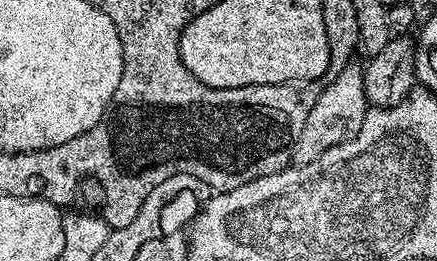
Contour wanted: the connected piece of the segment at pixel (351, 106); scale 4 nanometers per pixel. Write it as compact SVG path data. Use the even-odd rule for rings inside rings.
M355 61L347 63L345 69L330 80L332 83L324 91L320 90L316 94L315 102L309 109L309 117L305 117L305 129L301 129L294 147L291 148L292 164L317 161L321 153L349 141L361 129L369 104L365 97L363 67L357 64Z

